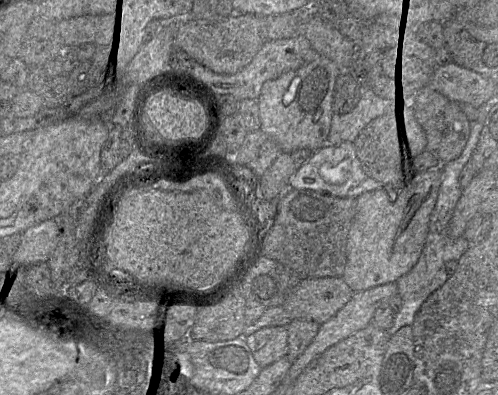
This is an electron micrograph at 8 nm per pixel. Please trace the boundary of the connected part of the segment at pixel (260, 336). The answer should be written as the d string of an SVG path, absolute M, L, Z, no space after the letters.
M286 326L264 327L246 336L245 342L261 368L286 357L288 353Z

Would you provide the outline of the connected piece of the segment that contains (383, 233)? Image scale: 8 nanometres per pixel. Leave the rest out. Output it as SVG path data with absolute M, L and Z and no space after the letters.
M441 169L423 170L415 180L398 190L395 201L390 199L384 187L364 192L356 198L355 215L347 235L346 264L342 275L354 292L386 283L396 283L416 265L426 244L430 216L436 205L441 183Z

